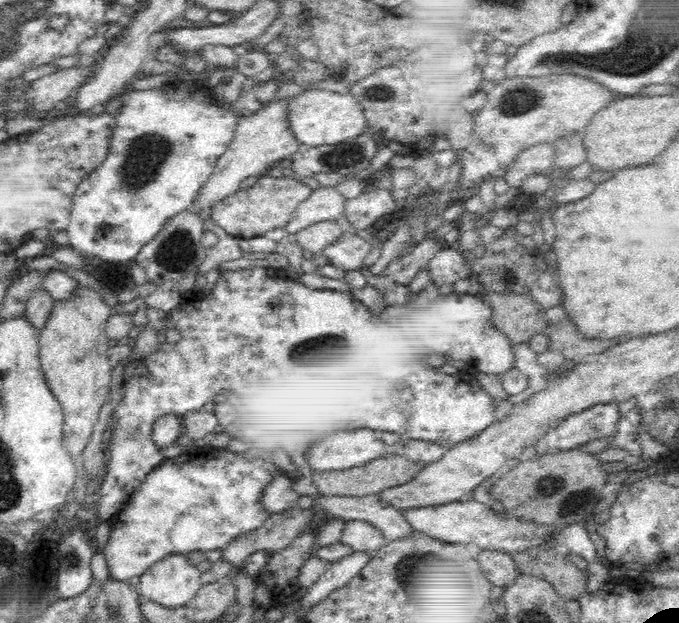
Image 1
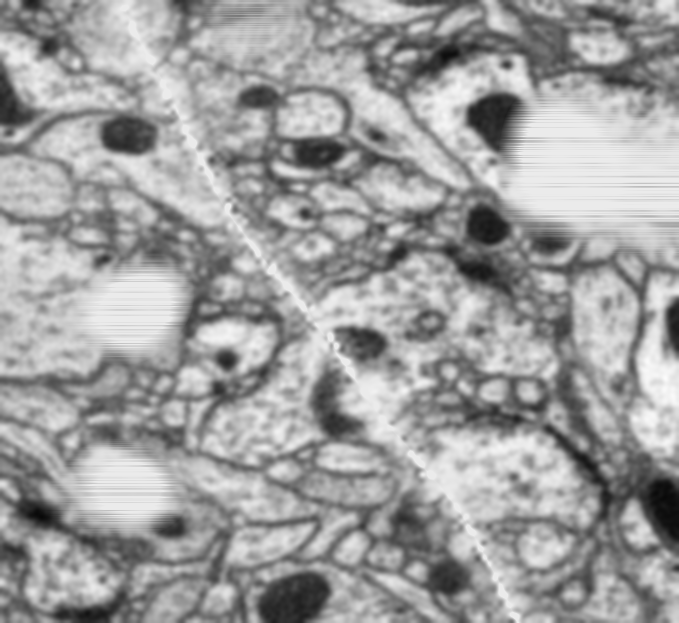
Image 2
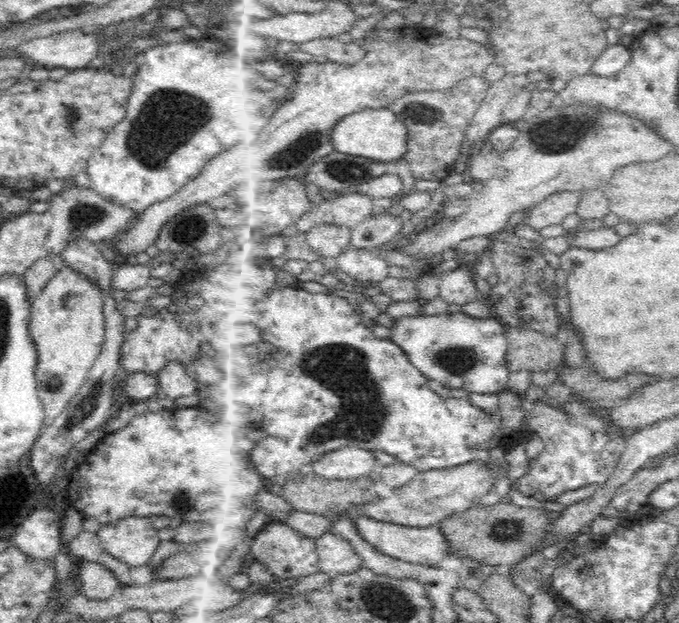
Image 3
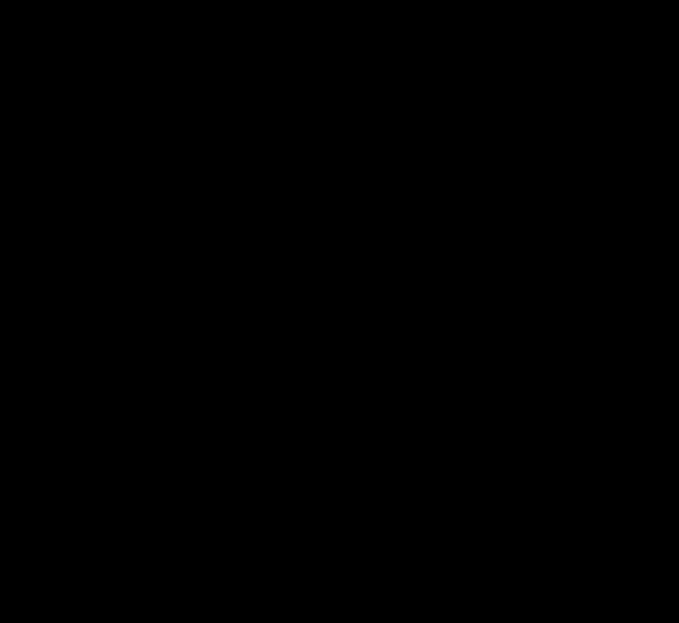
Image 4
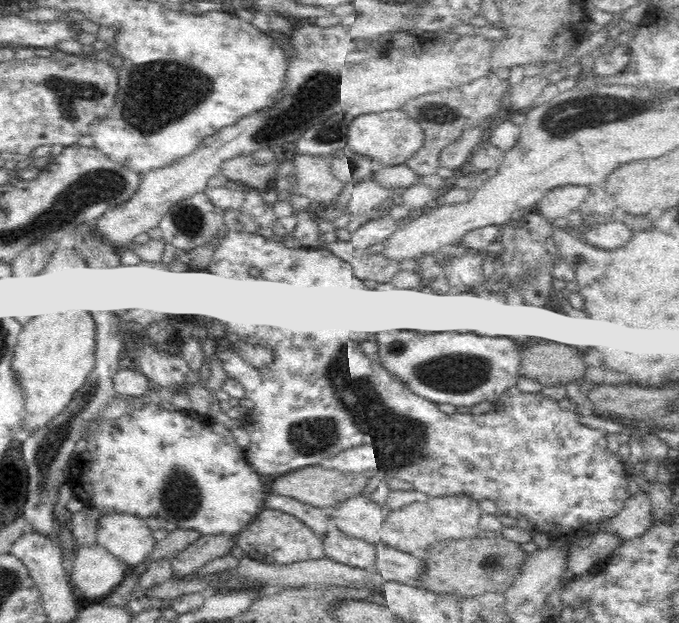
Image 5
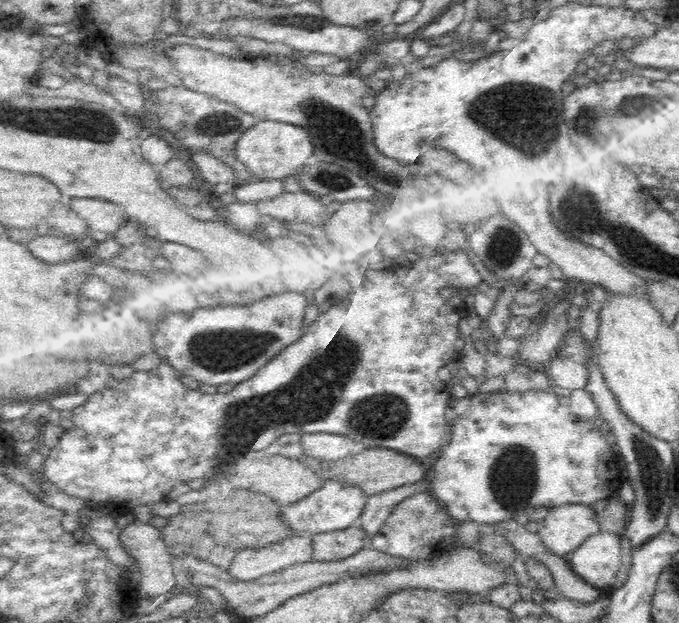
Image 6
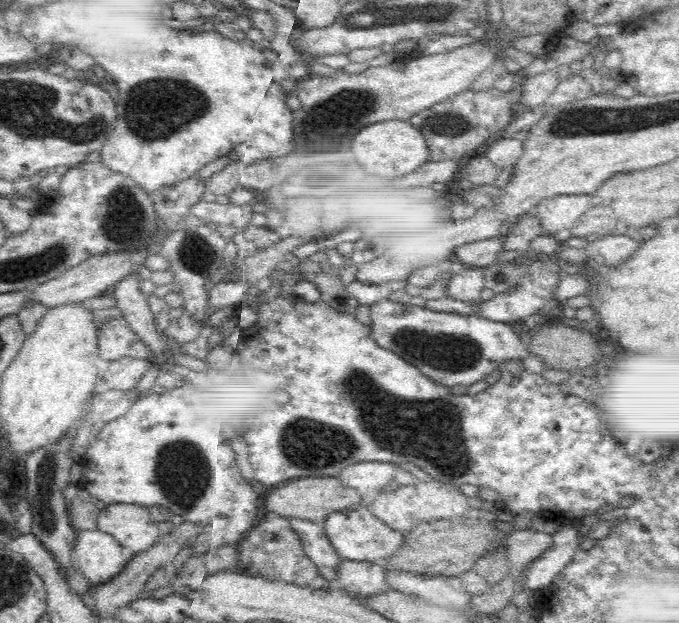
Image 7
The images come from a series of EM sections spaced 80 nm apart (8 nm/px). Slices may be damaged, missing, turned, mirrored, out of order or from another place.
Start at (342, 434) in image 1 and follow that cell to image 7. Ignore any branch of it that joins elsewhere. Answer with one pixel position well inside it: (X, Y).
(371, 477)

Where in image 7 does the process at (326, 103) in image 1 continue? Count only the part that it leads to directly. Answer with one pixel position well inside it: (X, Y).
(394, 149)

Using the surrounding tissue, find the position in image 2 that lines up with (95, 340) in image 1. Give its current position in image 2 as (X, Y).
(581, 295)

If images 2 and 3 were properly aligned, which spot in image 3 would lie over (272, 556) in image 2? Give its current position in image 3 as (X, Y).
(409, 558)

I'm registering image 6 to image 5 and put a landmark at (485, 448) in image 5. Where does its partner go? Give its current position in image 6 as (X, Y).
(193, 427)

